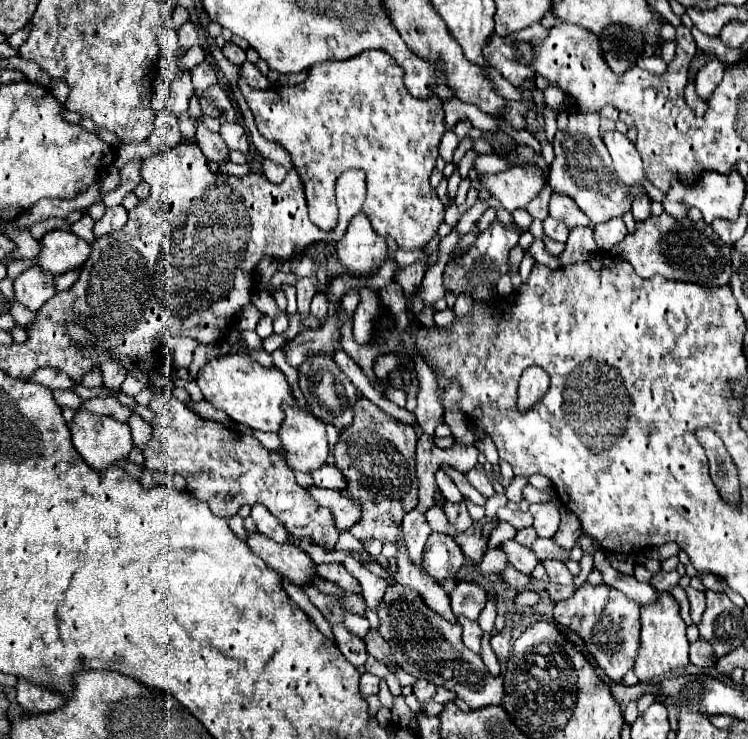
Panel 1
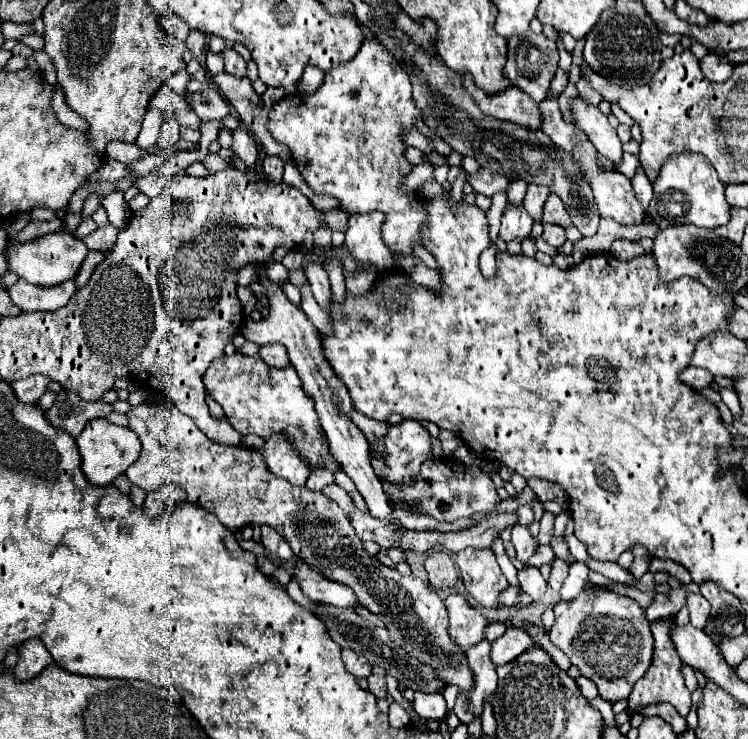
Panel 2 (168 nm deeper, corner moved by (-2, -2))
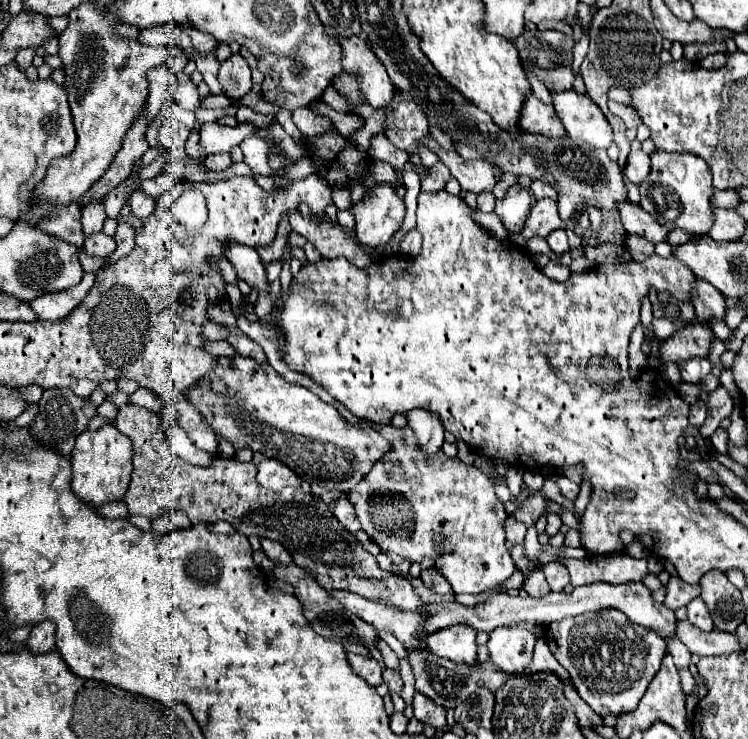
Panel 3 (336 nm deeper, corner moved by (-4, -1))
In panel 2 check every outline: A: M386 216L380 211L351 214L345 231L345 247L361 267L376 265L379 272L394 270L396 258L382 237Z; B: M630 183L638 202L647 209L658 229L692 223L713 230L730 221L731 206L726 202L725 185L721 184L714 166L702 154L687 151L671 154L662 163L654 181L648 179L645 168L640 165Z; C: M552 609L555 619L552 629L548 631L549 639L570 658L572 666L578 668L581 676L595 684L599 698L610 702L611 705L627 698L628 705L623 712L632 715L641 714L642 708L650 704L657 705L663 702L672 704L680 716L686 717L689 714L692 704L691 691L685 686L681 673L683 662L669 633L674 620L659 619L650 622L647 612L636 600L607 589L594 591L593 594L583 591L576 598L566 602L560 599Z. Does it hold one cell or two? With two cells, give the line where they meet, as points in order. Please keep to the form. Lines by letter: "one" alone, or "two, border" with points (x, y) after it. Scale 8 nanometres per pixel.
A: one
B: two, border (653, 181), (652, 197), (647, 209)
C: two, border (651, 622), (650, 631), (653, 638), (651, 664), (633, 686), (628, 698)

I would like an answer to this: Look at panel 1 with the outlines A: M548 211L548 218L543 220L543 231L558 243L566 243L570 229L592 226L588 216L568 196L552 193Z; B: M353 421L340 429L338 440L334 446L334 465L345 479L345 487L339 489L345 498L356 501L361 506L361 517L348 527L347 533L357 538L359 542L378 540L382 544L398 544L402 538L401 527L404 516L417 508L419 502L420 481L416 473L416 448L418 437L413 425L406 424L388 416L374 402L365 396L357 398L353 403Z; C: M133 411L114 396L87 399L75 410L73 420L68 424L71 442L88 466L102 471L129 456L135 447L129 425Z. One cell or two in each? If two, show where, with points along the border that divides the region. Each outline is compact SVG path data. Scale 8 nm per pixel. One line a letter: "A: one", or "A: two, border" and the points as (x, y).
A: two, border (548, 215), (559, 219), (569, 229)
B: one
C: two, border (80, 408), (85, 408), (93, 413), (111, 415), (119, 421), (128, 423)

